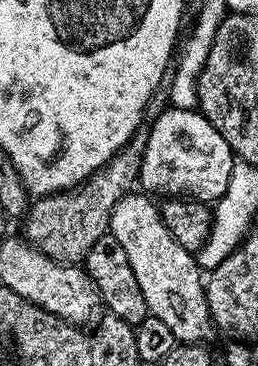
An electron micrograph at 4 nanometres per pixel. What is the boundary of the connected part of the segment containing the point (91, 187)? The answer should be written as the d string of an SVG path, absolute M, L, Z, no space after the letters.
M137 130L127 145L117 150L113 160L99 168L80 187L34 198L23 216L24 238L57 263L77 265L85 260L87 253L91 253L91 245L95 245L95 241L108 232L111 213L117 202L138 186L143 149L147 149L148 136L148 130Z

